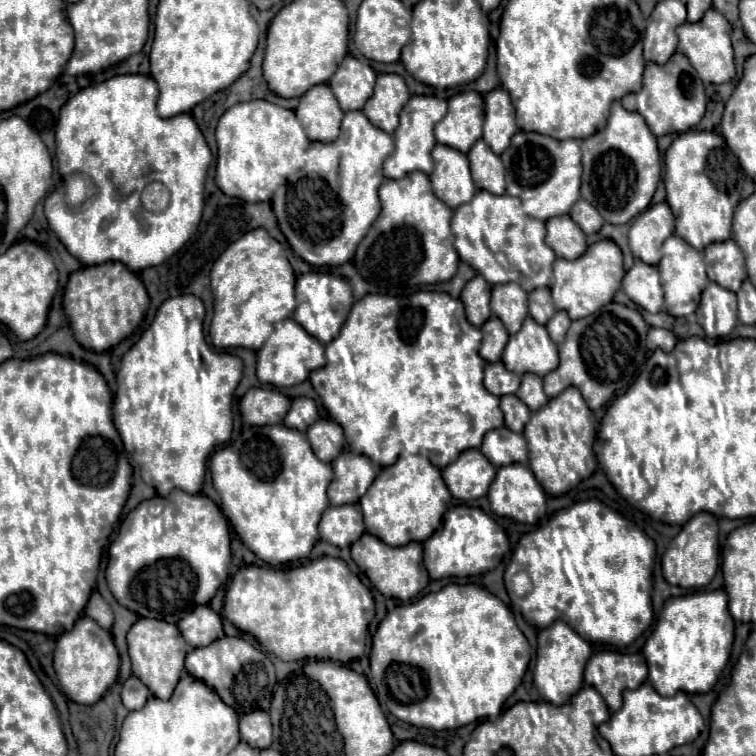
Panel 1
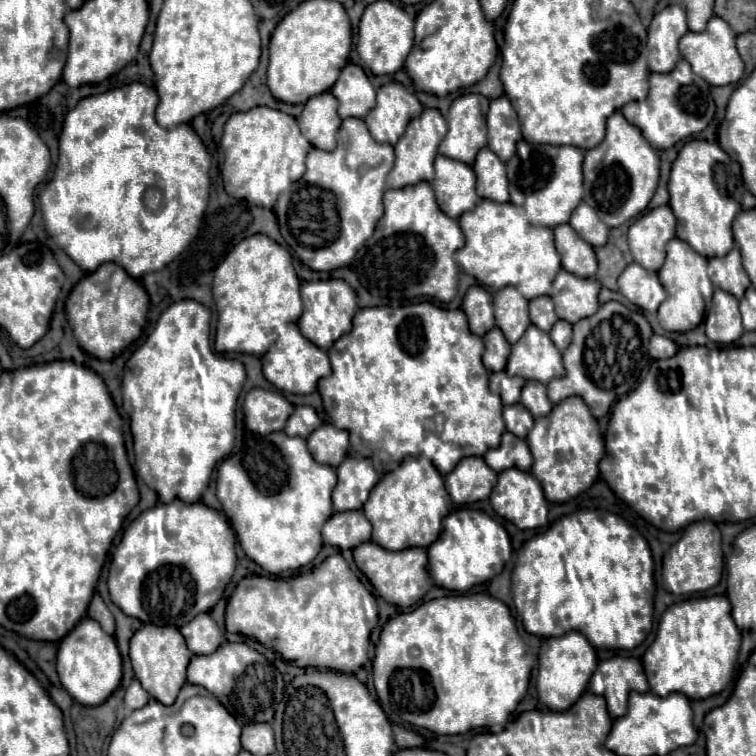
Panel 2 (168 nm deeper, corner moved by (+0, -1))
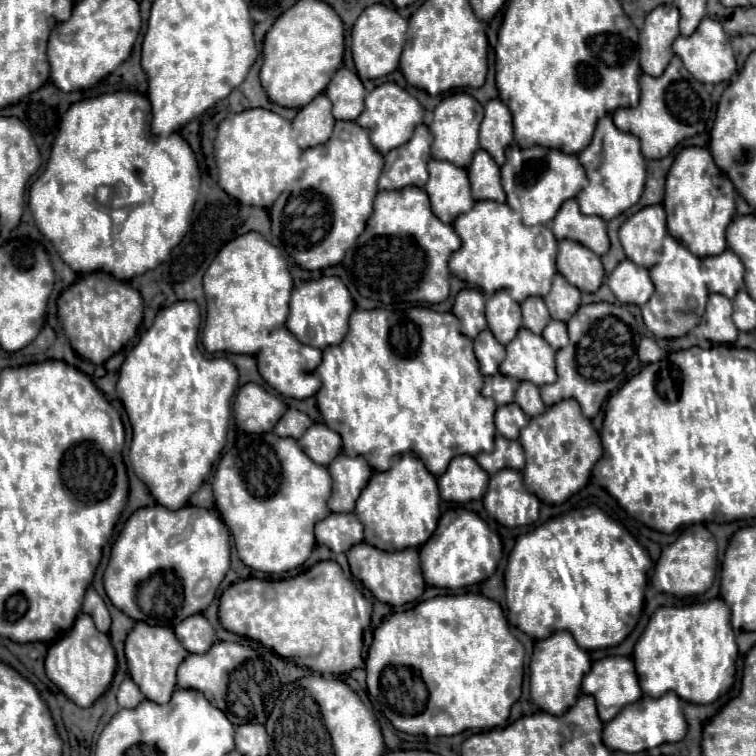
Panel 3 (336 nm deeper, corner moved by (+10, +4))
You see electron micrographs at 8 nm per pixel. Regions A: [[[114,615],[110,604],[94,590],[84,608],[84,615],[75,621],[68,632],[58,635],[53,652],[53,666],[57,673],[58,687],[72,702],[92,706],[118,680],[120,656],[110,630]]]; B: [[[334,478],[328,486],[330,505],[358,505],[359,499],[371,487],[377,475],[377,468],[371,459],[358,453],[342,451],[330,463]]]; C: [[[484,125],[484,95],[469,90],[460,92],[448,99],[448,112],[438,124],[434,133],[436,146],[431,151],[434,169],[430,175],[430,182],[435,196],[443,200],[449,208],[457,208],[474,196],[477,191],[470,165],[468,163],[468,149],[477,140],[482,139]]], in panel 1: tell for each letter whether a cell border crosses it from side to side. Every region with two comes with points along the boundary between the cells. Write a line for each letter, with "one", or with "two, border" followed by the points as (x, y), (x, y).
A: two, border (84, 615), (90, 617), (100, 627), (109, 631)
B: one
C: two, border (437, 143), (454, 147), (466, 155)

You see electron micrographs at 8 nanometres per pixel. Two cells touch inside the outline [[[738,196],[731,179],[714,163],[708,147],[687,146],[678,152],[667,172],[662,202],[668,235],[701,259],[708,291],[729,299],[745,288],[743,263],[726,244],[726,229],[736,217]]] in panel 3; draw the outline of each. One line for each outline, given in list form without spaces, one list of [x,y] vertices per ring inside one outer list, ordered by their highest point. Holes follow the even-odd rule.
[[[687,146],[675,156],[666,175],[662,205],[668,235],[673,236],[699,259],[716,256],[728,248],[726,229],[736,217],[738,197],[731,179],[714,163],[708,147]]]
[[[729,247],[716,256],[702,258],[701,270],[710,293],[732,299],[745,288],[743,263]]]

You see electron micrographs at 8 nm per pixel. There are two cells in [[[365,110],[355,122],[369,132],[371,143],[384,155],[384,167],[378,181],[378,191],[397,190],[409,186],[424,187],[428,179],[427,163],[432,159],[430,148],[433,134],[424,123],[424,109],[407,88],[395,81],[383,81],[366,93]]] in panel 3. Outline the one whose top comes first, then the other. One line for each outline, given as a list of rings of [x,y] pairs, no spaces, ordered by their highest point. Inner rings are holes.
[[[383,81],[374,90],[366,93],[365,110],[361,112],[355,122],[369,132],[371,143],[381,154],[402,146],[413,137],[413,131],[419,124],[424,123],[424,109],[421,103],[410,94],[407,88],[395,81]]]
[[[422,123],[415,127],[413,137],[408,142],[384,154],[378,191],[409,186],[424,187],[429,176],[427,163],[432,159],[430,148],[433,140],[429,124]]]

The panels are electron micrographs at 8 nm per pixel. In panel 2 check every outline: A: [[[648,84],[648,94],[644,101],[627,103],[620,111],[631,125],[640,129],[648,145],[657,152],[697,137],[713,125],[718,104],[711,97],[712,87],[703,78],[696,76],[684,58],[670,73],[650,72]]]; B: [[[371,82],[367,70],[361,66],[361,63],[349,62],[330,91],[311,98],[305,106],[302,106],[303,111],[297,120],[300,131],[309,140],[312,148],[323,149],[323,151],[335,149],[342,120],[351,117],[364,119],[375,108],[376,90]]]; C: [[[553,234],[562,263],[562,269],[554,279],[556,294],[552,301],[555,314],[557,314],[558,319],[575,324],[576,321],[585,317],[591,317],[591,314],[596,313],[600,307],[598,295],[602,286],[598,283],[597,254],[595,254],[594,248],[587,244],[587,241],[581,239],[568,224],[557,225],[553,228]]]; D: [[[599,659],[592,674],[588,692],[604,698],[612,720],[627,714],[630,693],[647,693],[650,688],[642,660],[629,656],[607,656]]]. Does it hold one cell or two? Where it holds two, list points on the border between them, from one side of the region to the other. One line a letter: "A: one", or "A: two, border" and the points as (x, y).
A: one
B: two, border (330, 91), (337, 102), (337, 113), (341, 120)
C: two, border (562, 268), (577, 276), (597, 280)
D: one

